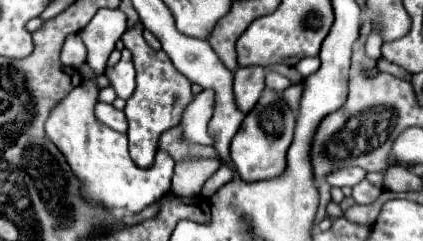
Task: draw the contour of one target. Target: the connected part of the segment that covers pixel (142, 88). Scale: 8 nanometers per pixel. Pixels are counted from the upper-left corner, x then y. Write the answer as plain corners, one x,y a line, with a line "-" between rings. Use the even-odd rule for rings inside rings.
137,24
133,30
127,30
121,38
125,42
125,48
131,50
133,64
137,70
137,88
135,88
135,94
127,100
125,114
129,122
129,130
127,130
129,154
139,168
149,168
157,152
159,136
165,130
179,124
185,106
193,100
193,92
191,92
191,82
173,68
169,56
165,52
153,50
145,42
141,32
143,32
143,26

